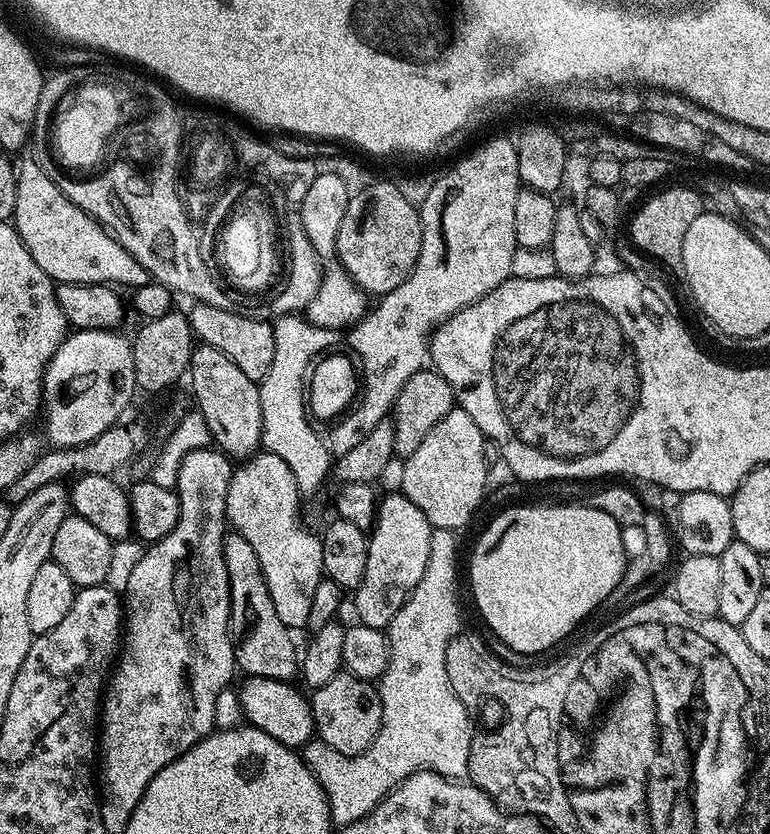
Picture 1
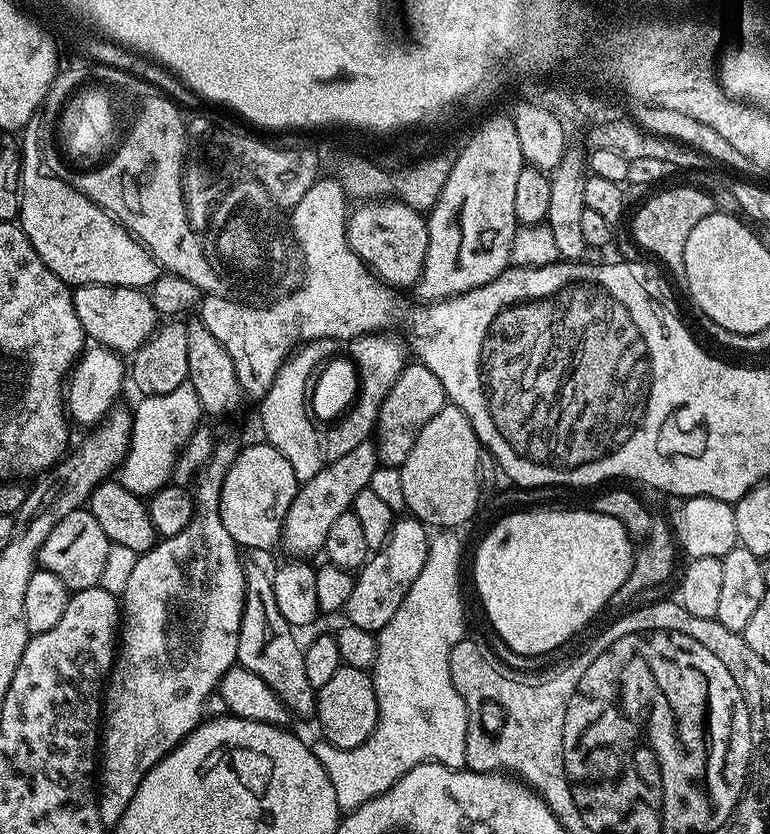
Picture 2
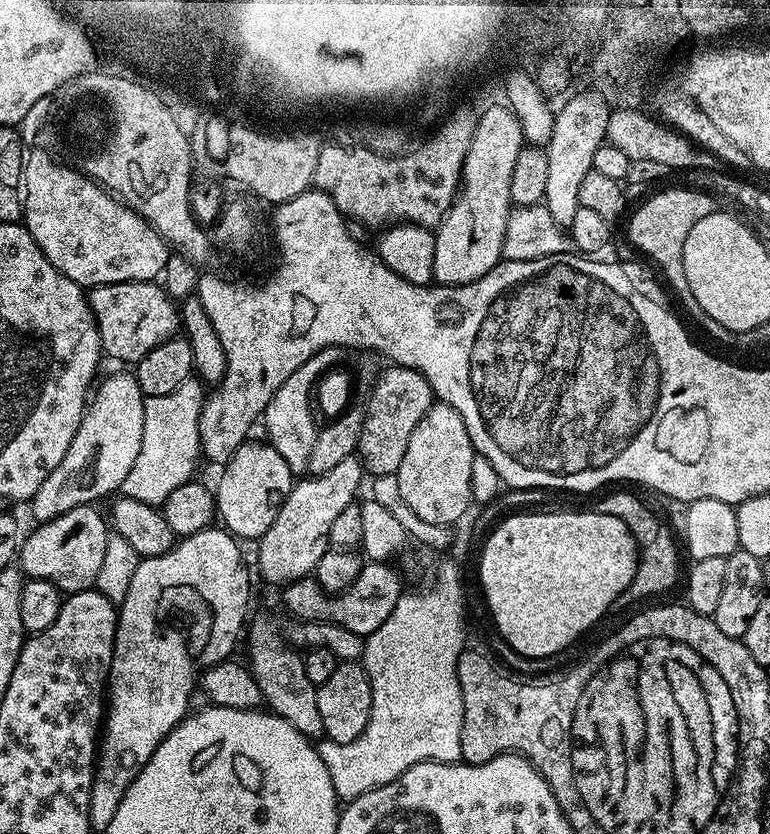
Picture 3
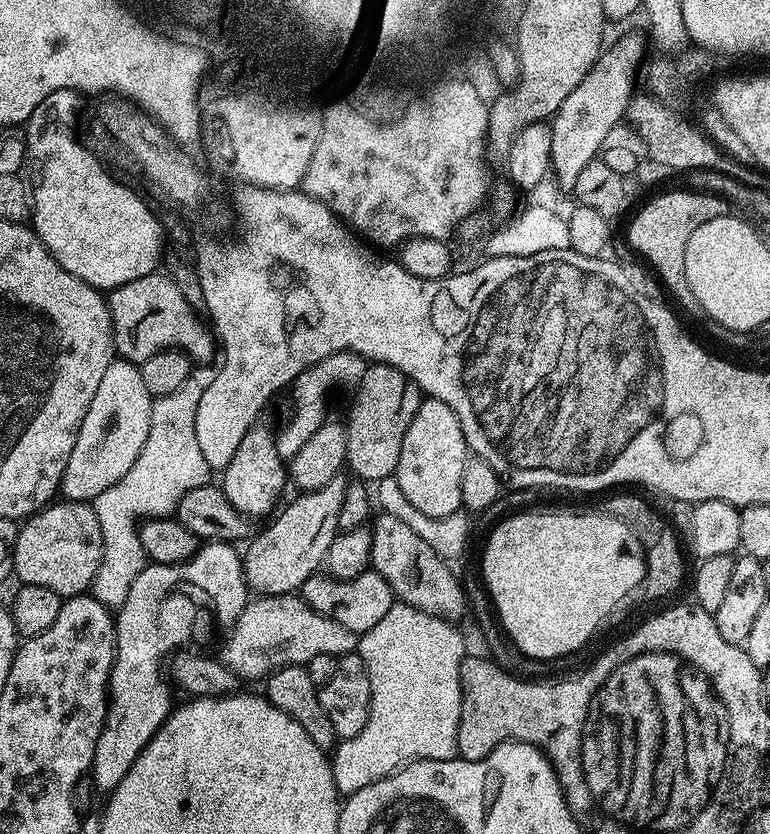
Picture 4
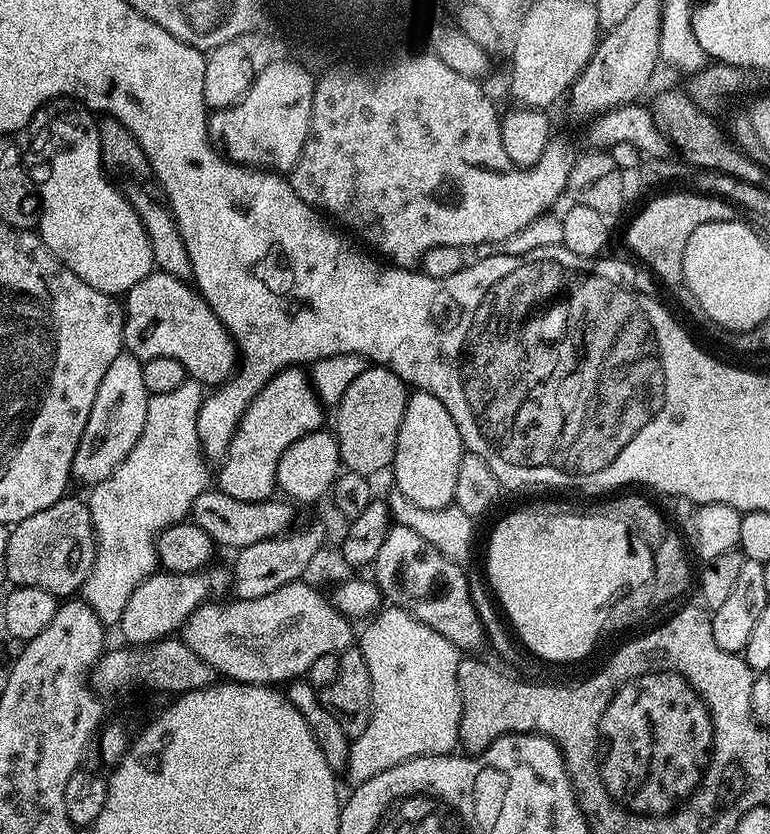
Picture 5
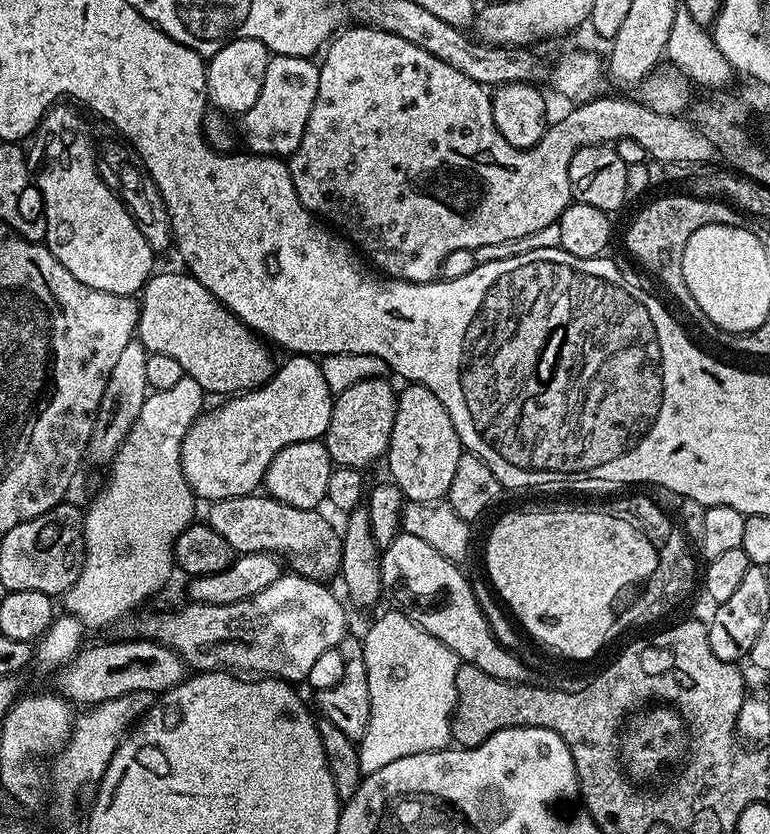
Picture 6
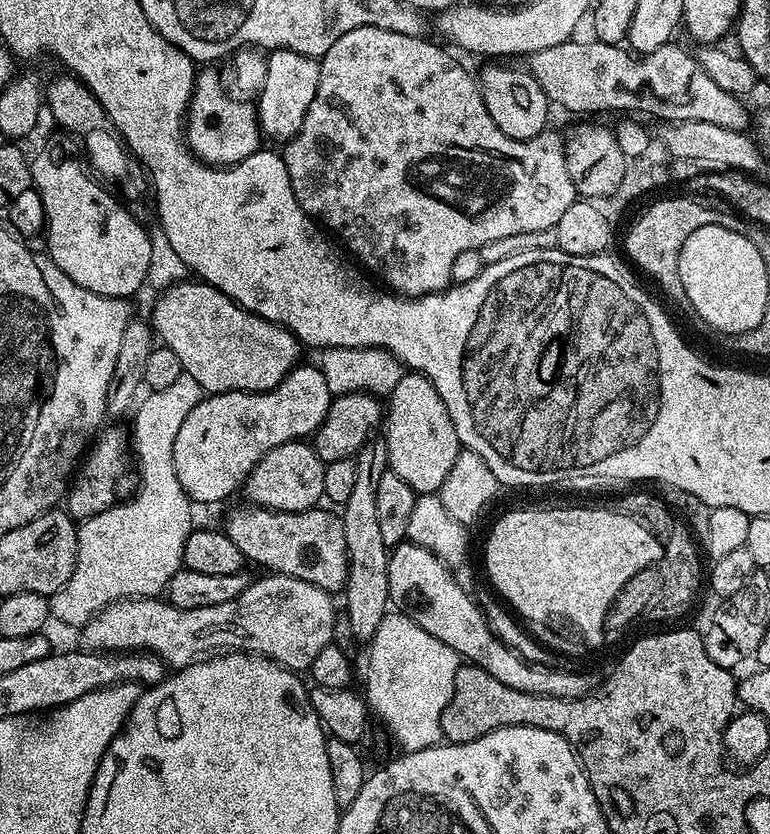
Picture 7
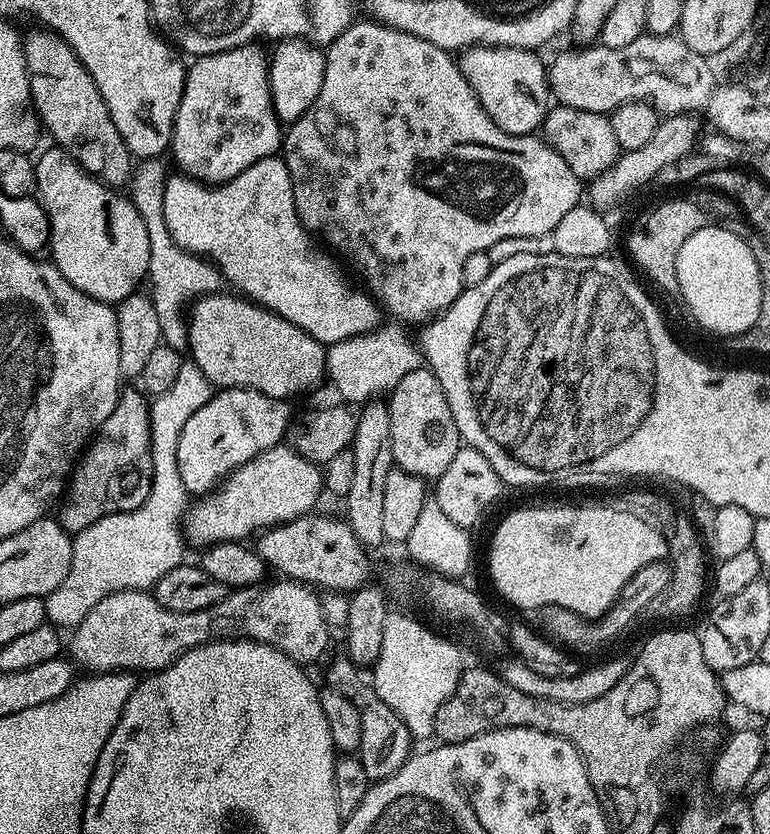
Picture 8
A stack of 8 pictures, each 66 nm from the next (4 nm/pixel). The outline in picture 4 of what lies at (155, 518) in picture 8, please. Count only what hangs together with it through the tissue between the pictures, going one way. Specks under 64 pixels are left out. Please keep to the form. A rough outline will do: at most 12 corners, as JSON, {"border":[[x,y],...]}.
{"border":[[204,384],[152,402],[142,454],[91,501],[91,595],[119,610],[146,567],[138,531],[209,483],[194,434]]}

